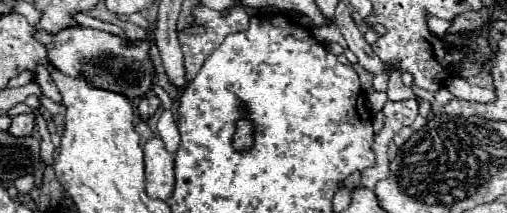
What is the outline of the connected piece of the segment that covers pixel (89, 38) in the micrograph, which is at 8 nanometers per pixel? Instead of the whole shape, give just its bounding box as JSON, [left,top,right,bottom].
[35,26,153,100]

